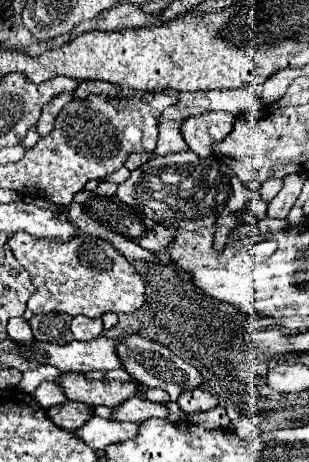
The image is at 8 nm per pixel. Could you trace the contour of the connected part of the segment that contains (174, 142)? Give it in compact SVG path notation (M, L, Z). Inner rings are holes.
M162 122L158 126L158 146L154 148L154 156L168 156L174 152L188 150L184 138L180 138L180 122Z

